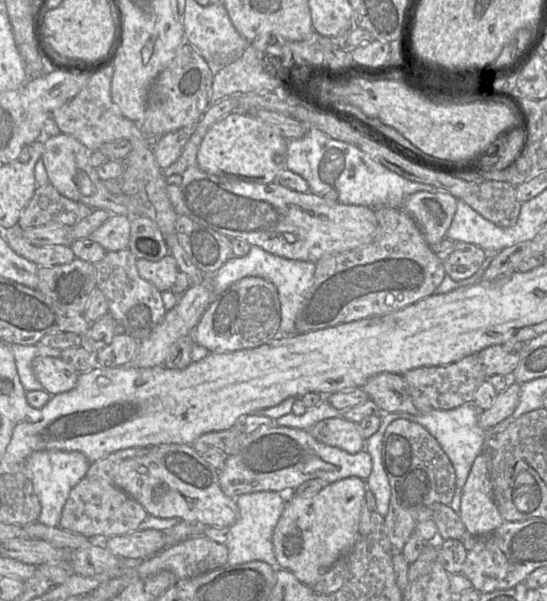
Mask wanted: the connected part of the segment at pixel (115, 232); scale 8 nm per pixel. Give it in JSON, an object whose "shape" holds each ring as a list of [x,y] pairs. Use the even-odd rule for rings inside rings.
{"shape":[[[112,215],[89,238],[100,244],[107,252],[124,250],[128,248],[130,225],[130,217]]]}

